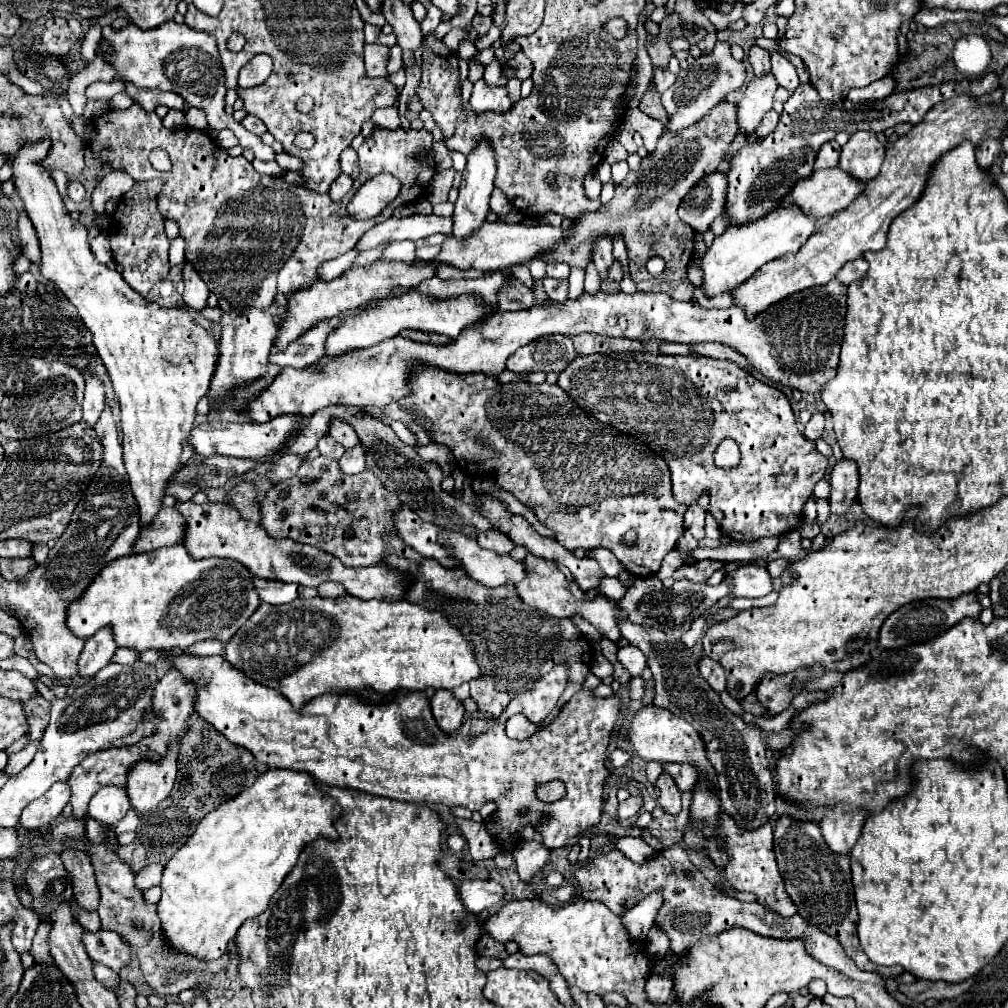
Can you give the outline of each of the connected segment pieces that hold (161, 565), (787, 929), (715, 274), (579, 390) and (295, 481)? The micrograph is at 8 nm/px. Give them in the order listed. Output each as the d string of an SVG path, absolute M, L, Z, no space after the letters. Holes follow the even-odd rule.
M183 545L163 547L149 553L127 555L111 561L83 591L81 599L71 603L67 613L67 627L81 639L89 639L97 629L113 625L117 647L133 651L145 649L187 649L205 639L227 643L245 623L241 617L251 617L259 607L259 595L253 585L253 575L239 561L229 559L193 559Z
M677 843L661 849L657 857L651 857L651 861L647 861L643 865L629 861L621 851L609 851L609 853L597 855L593 861L585 863L583 867L579 867L575 871L575 879L577 879L581 899L601 901L619 917L627 909L637 905L649 893L661 893L663 905L657 913L655 925L659 925L661 931L667 933L673 953L683 953L687 947L691 947L705 935L717 935L731 927L743 927L743 929L749 929L763 937L803 939L805 951L809 951L809 955L815 957L819 963L823 963L831 969L837 969L855 981L883 985L883 977L879 973L859 971L857 965L853 963L853 959L849 959L843 953L843 949L835 937L829 937L821 929L809 925L801 915L781 917L779 913L773 913L759 903L743 903L739 899L717 893L713 883L709 883L703 877L703 873L691 863L687 851Z
M783 205L777 211L769 213L767 217L743 225L743 227L727 227L723 235L715 237L711 249L703 257L703 289L705 295L711 299L715 295L727 293L739 287L745 279L749 279L761 265L783 257L787 253L797 253L801 245L815 233L815 217L807 215L799 205Z
M645 351L595 353L575 357L557 375L557 385L597 421L641 439L659 453L669 465L673 497L677 503L691 505L707 493L711 503L725 515L721 521L723 535L737 543L785 535L801 527L803 507L813 495L815 483L825 477L829 465L815 449L815 443L805 439L799 431L789 399L779 389L761 383L731 361L703 355L655 355ZM727 437L739 445L741 461L735 467L723 469L713 463L713 453Z
M327 457L305 459L299 471L291 479L273 485L259 501L261 525L271 537L291 537L295 541L315 545L317 549L335 555L337 559L343 561L343 565L349 567L369 567L383 561L385 545L381 541L381 533L395 529L391 521L391 513L397 505L401 505L401 501L393 499L393 493L383 489L381 481L375 477L373 471L365 469L363 473L357 475L345 475L337 467L337 461Z

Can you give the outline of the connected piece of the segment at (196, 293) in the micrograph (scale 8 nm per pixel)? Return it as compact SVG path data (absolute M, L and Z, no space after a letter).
M185 261L185 265L183 265L183 281L185 281L183 301L185 301L193 311L201 311L203 307L207 307L209 289L207 289L205 281L201 279L201 275L197 273L197 269L195 269L189 261Z

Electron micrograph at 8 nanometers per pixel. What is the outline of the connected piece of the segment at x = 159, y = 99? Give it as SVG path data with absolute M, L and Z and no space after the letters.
M125 83L125 93L137 103L141 105L145 111L155 111L157 105L167 105L169 109L179 109L183 111L185 101L171 91L161 91L161 89L139 89L135 85Z

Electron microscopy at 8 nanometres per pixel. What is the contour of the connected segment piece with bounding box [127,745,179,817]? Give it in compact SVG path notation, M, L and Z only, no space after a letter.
M173 745L173 749L159 759L159 763L141 761L129 769L127 795L139 817L157 807L171 793L177 777L177 753L179 745Z

